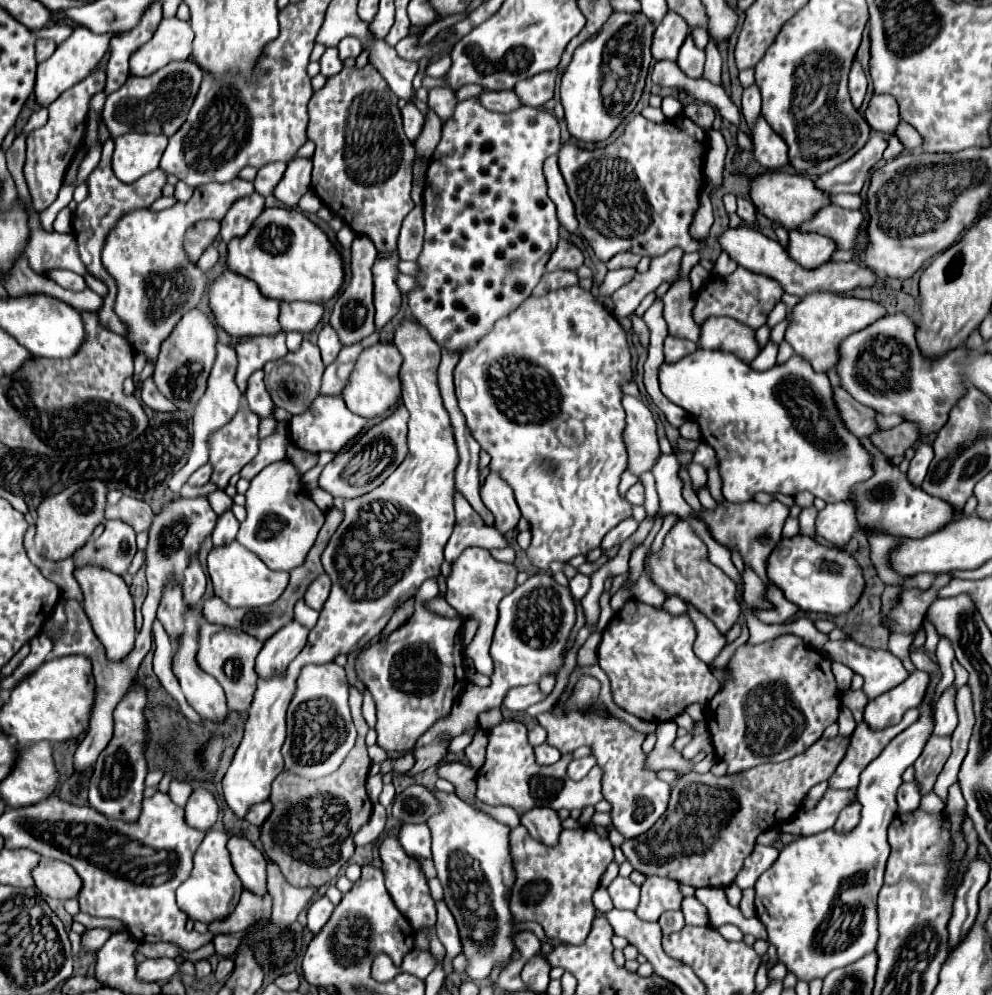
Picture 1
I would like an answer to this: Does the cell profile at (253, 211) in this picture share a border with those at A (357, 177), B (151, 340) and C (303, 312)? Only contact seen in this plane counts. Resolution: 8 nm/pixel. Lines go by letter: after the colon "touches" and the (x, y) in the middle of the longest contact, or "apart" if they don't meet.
A: apart
B: touches (234, 202)
C: apart

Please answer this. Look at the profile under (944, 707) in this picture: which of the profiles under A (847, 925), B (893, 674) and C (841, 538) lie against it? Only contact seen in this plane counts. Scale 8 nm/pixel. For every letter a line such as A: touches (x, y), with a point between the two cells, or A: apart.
A: touches (933, 722)
B: apart
C: apart

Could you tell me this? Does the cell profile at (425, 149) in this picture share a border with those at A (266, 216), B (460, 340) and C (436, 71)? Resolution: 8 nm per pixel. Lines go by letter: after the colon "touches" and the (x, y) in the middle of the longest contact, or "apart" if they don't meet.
A: apart
B: touches (438, 140)
C: apart

